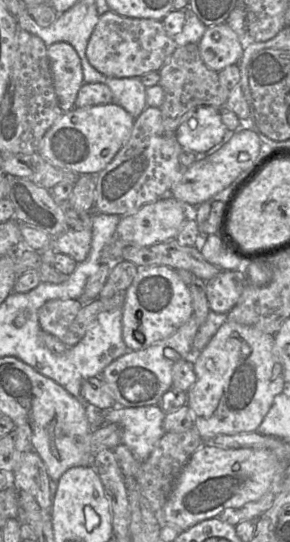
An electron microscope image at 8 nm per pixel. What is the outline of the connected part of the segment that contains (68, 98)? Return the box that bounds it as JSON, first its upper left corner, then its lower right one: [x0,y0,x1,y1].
[47,42,84,112]

